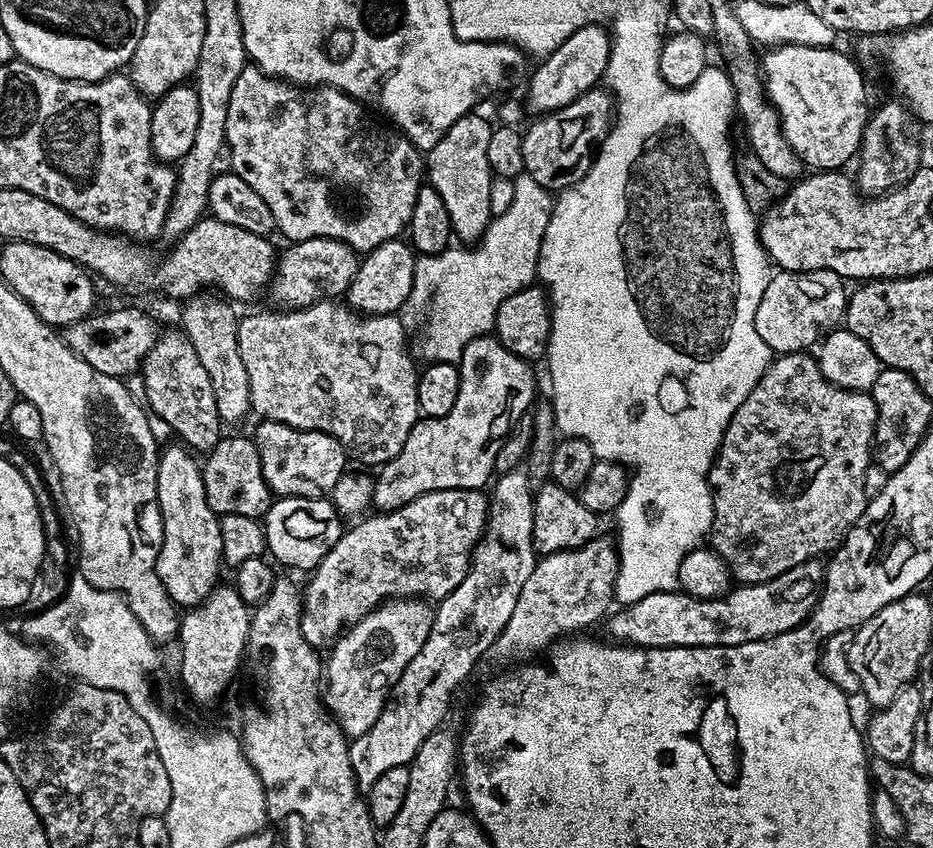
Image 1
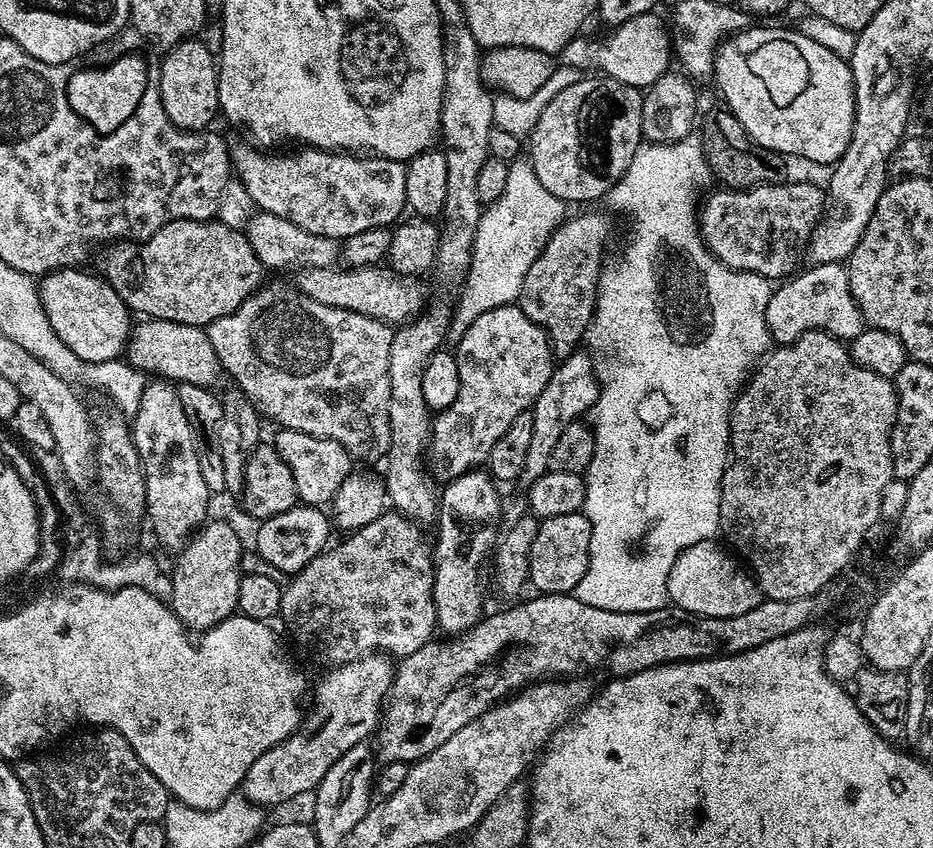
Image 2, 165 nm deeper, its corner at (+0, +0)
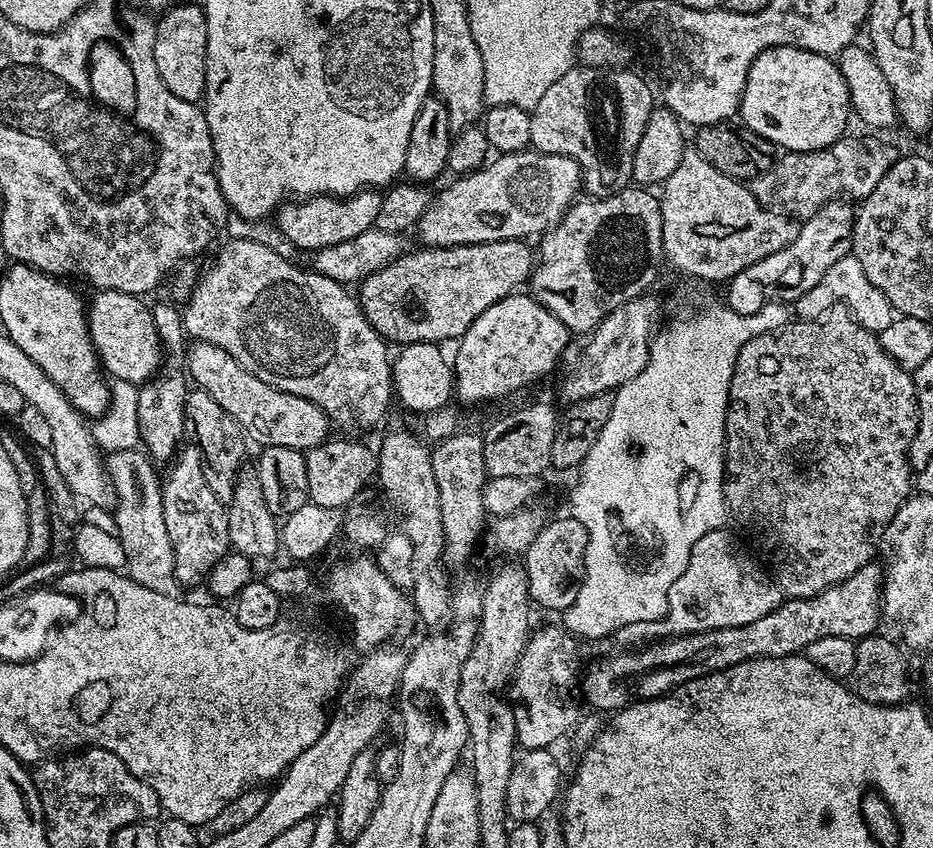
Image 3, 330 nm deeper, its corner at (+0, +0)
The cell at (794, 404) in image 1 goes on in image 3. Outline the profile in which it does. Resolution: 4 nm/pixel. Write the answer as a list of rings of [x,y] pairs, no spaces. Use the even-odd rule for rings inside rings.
[[[842,304],[834,305],[830,311],[813,320],[797,319],[785,324],[778,332],[750,338],[750,342],[740,347],[732,367],[728,413],[724,423],[724,500],[731,519],[736,519],[752,535],[757,548],[755,551],[762,557],[767,571],[779,584],[785,597],[814,596],[830,586],[841,584],[850,578],[850,574],[862,570],[862,566],[873,563],[876,540],[878,544],[884,529],[914,488],[914,470],[908,465],[908,447],[915,433],[916,391],[912,373],[898,366],[898,362],[894,362],[894,358],[890,358],[890,354],[886,354],[880,345],[879,335],[861,326]]]

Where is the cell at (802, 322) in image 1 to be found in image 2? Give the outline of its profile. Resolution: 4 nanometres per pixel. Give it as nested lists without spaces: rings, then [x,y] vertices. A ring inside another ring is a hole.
[[[843,263],[818,264],[809,269],[809,272],[801,271],[773,287],[764,315],[769,337],[777,345],[793,344],[802,338],[802,334],[823,330],[838,340],[851,342],[866,325],[856,299],[852,297],[847,267]]]

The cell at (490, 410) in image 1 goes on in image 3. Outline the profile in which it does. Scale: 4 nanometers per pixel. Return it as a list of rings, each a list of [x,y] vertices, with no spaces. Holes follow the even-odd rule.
[[[513,294],[494,302],[490,310],[482,310],[478,318],[466,330],[466,334],[460,337],[456,348],[456,360],[454,356],[454,392],[461,396],[468,404],[484,404],[487,400],[500,400],[511,392],[520,392],[523,388],[531,386],[535,380],[543,378],[547,372],[557,371],[561,363],[564,350],[570,343],[570,333],[550,310],[546,310],[536,301],[531,294]]]

